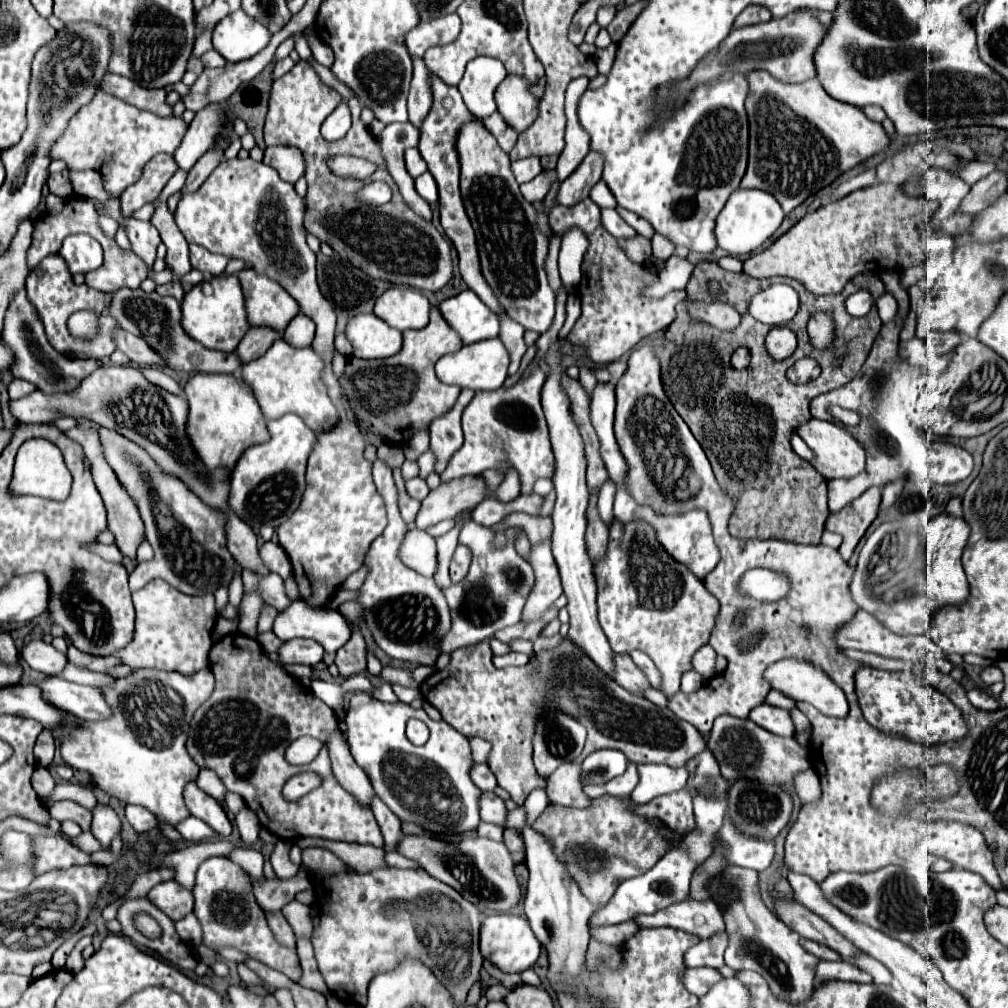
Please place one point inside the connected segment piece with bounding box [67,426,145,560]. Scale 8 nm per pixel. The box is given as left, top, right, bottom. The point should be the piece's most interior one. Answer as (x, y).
(123, 519)

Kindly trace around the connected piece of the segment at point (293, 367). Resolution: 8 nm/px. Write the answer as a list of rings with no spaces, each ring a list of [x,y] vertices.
[[[277,340],[261,358],[241,368],[241,380],[249,382],[249,388],[267,420],[275,420],[291,412],[297,414],[313,432],[323,432],[337,424],[337,410],[319,378],[321,366],[321,358],[317,358],[311,348],[293,348],[285,340]]]

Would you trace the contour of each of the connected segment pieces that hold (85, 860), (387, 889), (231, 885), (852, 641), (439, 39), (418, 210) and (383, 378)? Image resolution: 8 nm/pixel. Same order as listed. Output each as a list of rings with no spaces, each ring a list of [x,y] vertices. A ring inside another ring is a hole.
[[[31,836],[33,842],[33,874],[41,876],[51,870],[63,870],[71,866],[91,864],[91,856],[63,838]]]
[[[311,846],[302,851],[302,864],[311,866],[319,876],[325,876],[325,884],[319,886],[319,926],[313,930],[311,942],[315,950],[315,960],[319,970],[329,986],[331,994],[341,1002],[365,1006],[367,1002],[367,986],[373,976],[389,972],[397,966],[397,962],[405,958],[419,958],[441,984],[449,990],[453,1004],[463,1006],[467,1000],[467,992],[479,980],[479,972],[483,968],[483,958],[479,952],[479,926],[481,926],[481,912],[467,902],[457,890],[449,888],[447,884],[439,882],[437,878],[429,876],[425,870],[399,870],[399,868],[381,868],[369,874],[359,874],[345,862],[341,862],[331,850]],[[437,898],[447,898],[455,908],[459,906],[459,924],[447,924],[433,918],[437,910]],[[431,926],[437,930],[437,940],[429,940]]]
[[[215,856],[207,858],[199,868],[197,868],[197,878],[195,878],[195,888],[193,888],[193,898],[195,898],[195,908],[193,914],[197,916],[201,930],[203,930],[203,944],[215,952],[221,948],[235,948],[249,958],[255,958],[263,964],[267,964],[273,970],[283,972],[289,976],[293,982],[299,980],[301,968],[297,966],[297,952],[291,948],[281,946],[275,940],[275,934],[267,926],[265,914],[261,906],[257,904],[253,890],[249,892],[249,876],[247,872],[231,862],[225,856]]]
[[[859,610],[847,624],[843,624],[841,630],[835,632],[833,640],[839,648],[857,648],[887,658],[923,660],[927,652],[925,636],[897,636],[863,610]]]
[[[449,14],[445,18],[437,18],[433,22],[415,26],[415,30],[411,30],[405,36],[405,44],[407,44],[407,50],[411,56],[423,58],[425,50],[429,50],[433,46],[447,46],[447,44],[455,42],[459,32],[461,32],[459,16]]]
[[[393,122],[387,124],[385,130],[379,134],[379,144],[385,152],[385,160],[387,160],[387,168],[395,180],[395,184],[399,186],[399,192],[403,196],[403,200],[407,202],[407,206],[421,218],[425,218],[427,222],[431,222],[431,208],[429,204],[417,194],[415,186],[413,186],[413,178],[409,176],[407,168],[405,168],[405,150],[407,148],[415,148],[417,146],[417,134],[419,130],[415,126],[411,126],[411,122]]]
[[[433,306],[431,320],[423,330],[403,332],[403,346],[395,356],[383,360],[361,360],[351,356],[339,384],[355,412],[359,432],[365,438],[377,436],[383,442],[395,442],[393,434],[401,432],[403,440],[407,440],[407,432],[425,430],[435,418],[449,412],[461,388],[439,382],[433,366],[441,356],[457,352],[461,346],[461,338],[449,330],[447,322],[441,320],[439,310]]]

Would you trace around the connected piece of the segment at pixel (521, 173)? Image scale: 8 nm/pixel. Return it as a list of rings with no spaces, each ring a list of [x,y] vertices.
[[[523,158],[523,160],[517,160],[517,162],[511,164],[511,168],[513,168],[513,174],[515,174],[515,178],[517,178],[519,184],[533,180],[543,170],[539,158]]]

